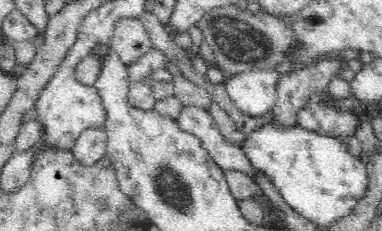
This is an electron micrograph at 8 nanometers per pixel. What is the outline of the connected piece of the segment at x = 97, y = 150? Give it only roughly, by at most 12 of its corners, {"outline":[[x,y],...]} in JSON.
{"outline":[[97,126],[86,127],[70,154],[84,166],[105,155],[106,142]]}

